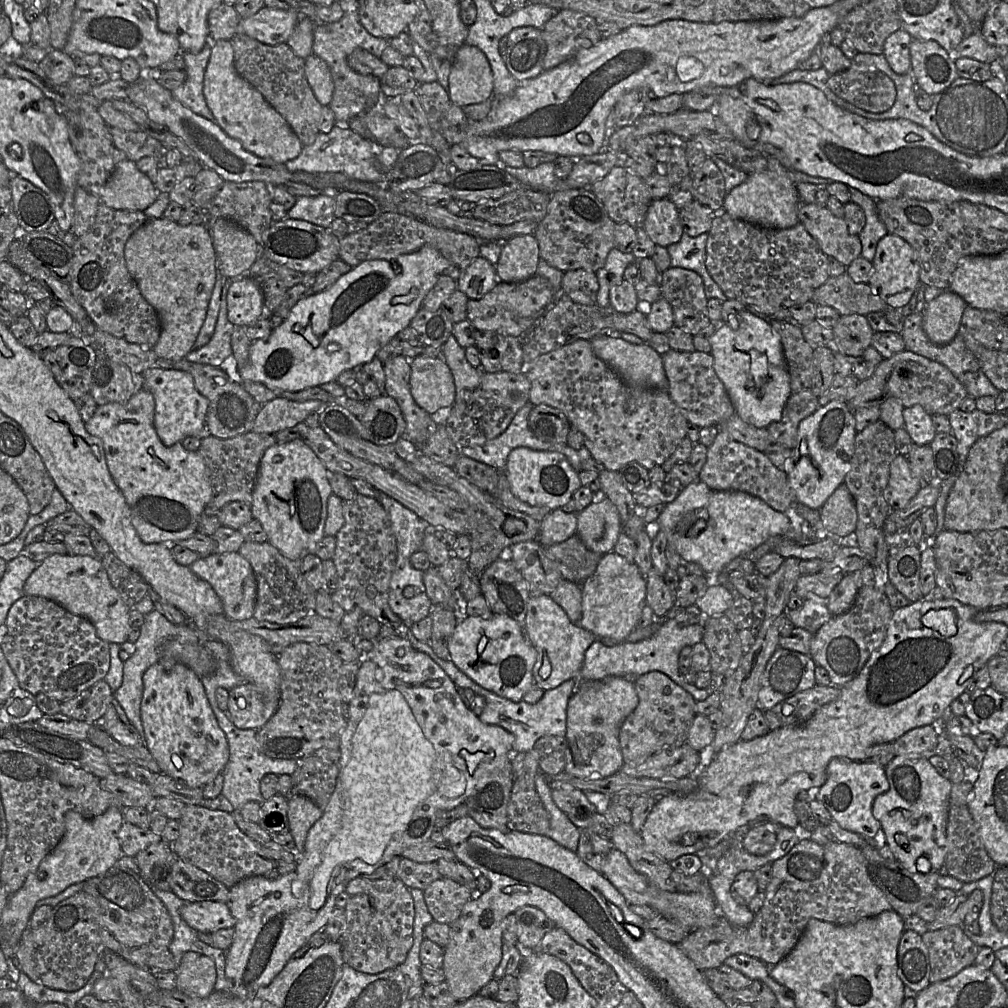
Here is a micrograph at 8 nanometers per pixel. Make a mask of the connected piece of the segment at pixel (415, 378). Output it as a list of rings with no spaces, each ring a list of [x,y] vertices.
[[[423,354],[410,359],[410,390],[415,402],[429,414],[451,408],[455,384],[448,365],[441,357]]]

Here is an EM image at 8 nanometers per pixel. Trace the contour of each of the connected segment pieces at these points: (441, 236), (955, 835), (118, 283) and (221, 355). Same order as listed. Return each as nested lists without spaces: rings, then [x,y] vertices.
[[[385,211],[365,229],[340,239],[339,259],[356,267],[365,261],[394,259],[431,246],[449,261],[449,268],[444,274],[457,280],[471,262],[480,256],[480,245],[481,241],[469,234],[434,227],[409,214]]]
[[[965,766],[965,779],[952,784],[946,824],[947,853],[942,873],[952,876],[962,883],[969,883],[992,875],[997,865],[990,858],[978,835],[972,815],[969,811],[969,797],[978,779],[978,769]]]
[[[101,203],[97,209],[92,227],[78,238],[71,247],[73,250],[73,263],[69,285],[74,297],[86,310],[98,329],[128,343],[153,349],[161,335],[160,318],[156,310],[146,301],[137,283],[129,273],[124,257],[127,240],[149,220],[143,211],[117,210]]]
[[[226,278],[226,283],[222,289],[220,300],[220,310],[216,326],[210,341],[199,349],[193,349],[185,357],[186,360],[220,367],[226,371],[226,366],[233,362],[231,336],[235,329],[227,317],[227,291],[232,284],[232,279]]]

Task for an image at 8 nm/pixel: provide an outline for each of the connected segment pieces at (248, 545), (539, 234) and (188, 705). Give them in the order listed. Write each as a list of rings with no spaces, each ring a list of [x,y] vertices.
[[[221,526],[211,539],[213,554],[238,552],[251,564],[257,582],[257,599],[252,618],[257,621],[288,624],[314,612],[316,591],[309,588],[300,576],[300,560],[286,558],[268,541],[245,542],[238,530],[224,526]]]
[[[561,188],[552,193],[547,214],[533,234],[538,241],[540,258],[552,267],[562,272],[577,269],[596,272],[614,248],[615,224],[590,188]]]
[[[157,662],[145,671],[143,674],[141,719],[144,728],[143,744],[155,758],[162,774],[189,788],[200,789],[222,774],[229,761],[227,738],[211,709],[201,678],[189,667],[177,663],[172,668],[165,668]]]

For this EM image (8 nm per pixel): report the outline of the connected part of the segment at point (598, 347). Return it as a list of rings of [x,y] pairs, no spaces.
[[[606,334],[591,340],[594,353],[633,388],[665,388],[663,358],[649,344],[637,345]]]

